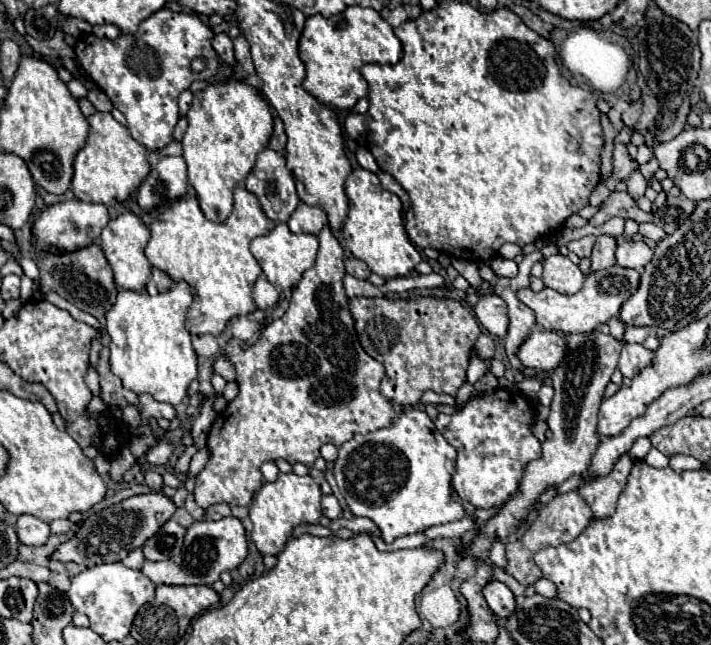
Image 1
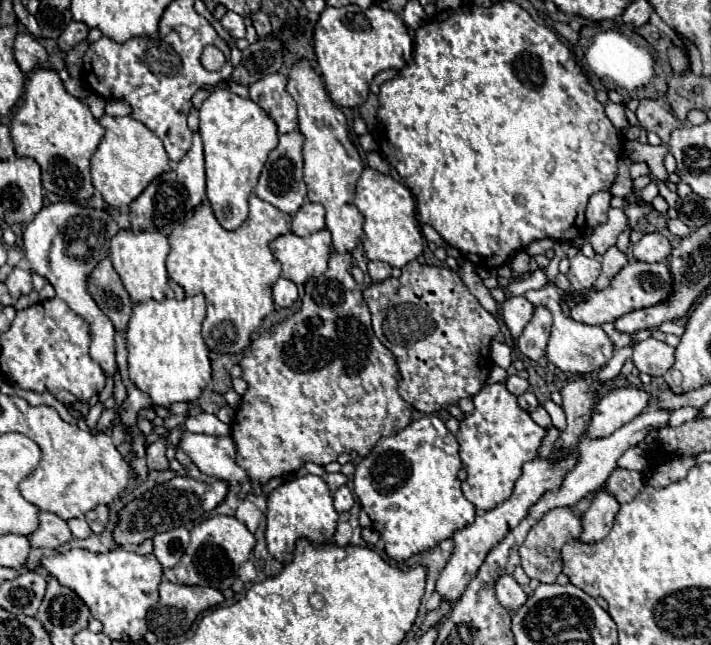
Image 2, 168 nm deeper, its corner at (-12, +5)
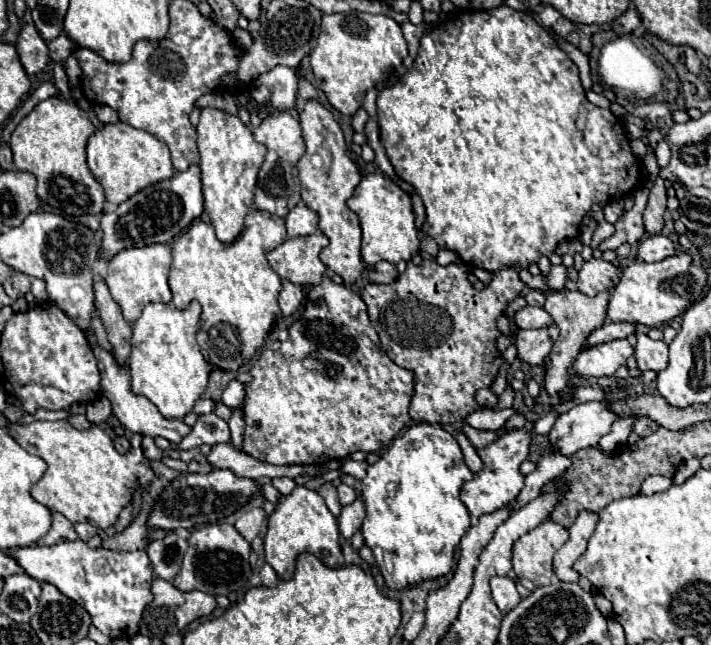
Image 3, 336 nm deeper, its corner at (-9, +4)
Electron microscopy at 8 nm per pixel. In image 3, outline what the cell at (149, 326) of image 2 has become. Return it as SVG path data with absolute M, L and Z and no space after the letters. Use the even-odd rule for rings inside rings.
M191 302L185 310L177 310L171 304L147 304L143 308L143 314L137 322L133 322L133 338L131 338L131 356L129 356L129 374L131 374L131 390L135 394L141 394L149 398L157 410L165 418L183 418L187 412L191 412L193 404L203 396L207 388L207 378L213 366L203 358L199 344L195 340L195 334L199 330L199 314L201 306L199 302Z

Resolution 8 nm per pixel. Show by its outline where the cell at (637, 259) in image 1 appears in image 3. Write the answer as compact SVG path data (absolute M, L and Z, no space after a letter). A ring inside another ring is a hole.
M647 234L637 244L637 256L643 262L661 262L667 256L675 254L673 242L663 234Z

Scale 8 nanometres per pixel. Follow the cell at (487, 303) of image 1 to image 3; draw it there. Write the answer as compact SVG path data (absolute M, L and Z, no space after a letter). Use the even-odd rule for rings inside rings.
M537 306L521 308L519 312L515 312L513 320L515 320L519 330L523 330L523 328L545 328L545 326L553 324L551 316L543 308L537 308Z

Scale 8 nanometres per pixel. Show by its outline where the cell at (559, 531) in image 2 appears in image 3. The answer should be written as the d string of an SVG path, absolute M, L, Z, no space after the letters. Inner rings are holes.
M545 520L541 522L535 530L527 532L525 536L521 536L515 546L513 546L513 570L519 578L529 578L531 582L535 582L537 586L547 586L553 582L555 572L553 572L553 554L569 540L569 532L567 528L563 528L561 524L553 522L553 520Z

